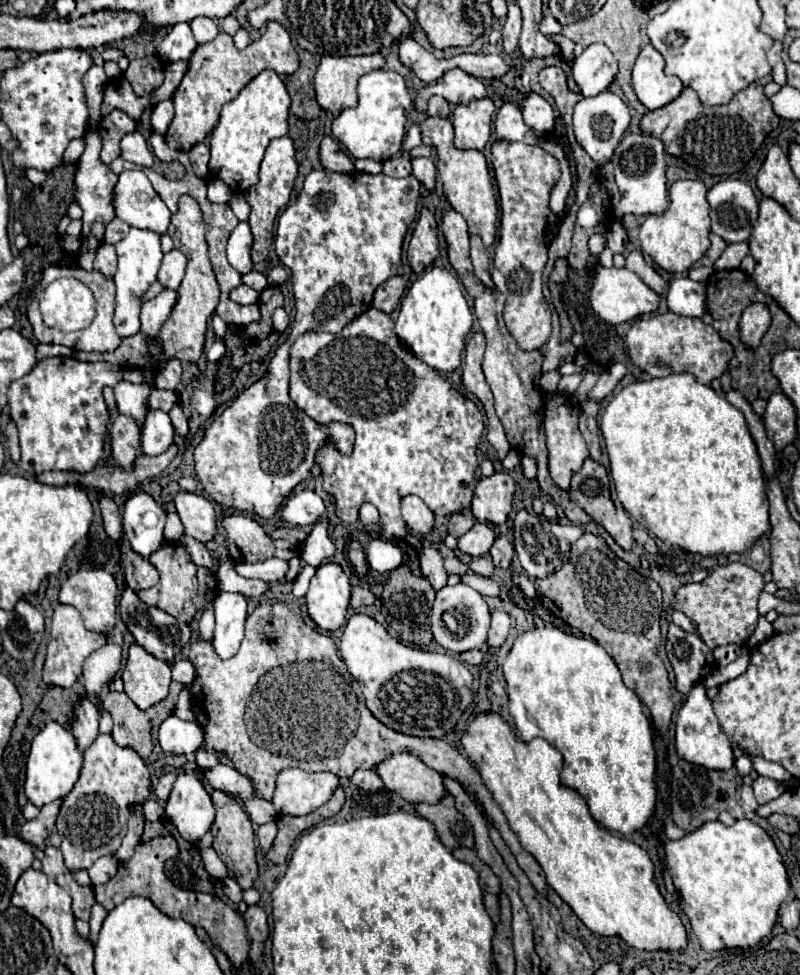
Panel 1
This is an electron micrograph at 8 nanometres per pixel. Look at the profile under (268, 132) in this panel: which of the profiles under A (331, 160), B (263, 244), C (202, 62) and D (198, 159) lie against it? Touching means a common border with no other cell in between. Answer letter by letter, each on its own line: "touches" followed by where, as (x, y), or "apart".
A: apart
B: touches (261, 161)
C: touches (239, 92)
D: touches (209, 158)

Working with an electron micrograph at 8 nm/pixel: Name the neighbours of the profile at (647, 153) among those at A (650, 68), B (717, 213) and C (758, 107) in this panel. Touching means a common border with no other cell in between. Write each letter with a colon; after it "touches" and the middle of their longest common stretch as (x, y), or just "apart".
A: apart
B: apart
C: touches (656, 138)

